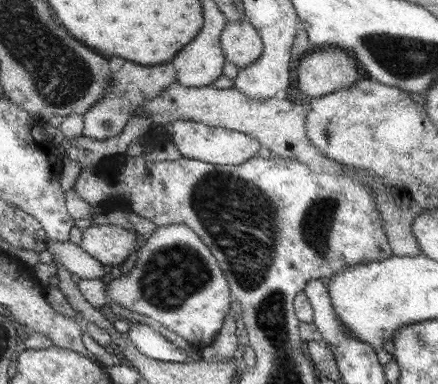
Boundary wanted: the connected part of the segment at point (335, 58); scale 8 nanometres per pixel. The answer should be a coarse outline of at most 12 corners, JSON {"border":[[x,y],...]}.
{"border":[[338,48],[311,50],[298,63],[309,99],[348,89],[362,78]]}

